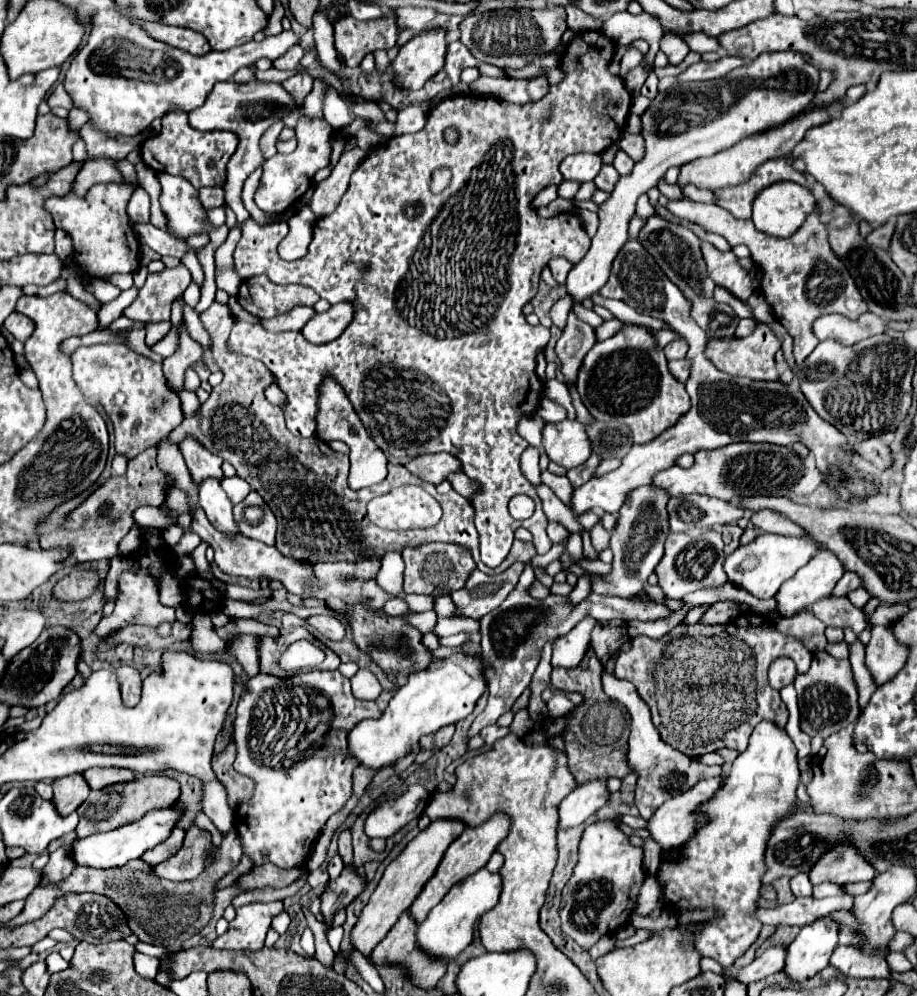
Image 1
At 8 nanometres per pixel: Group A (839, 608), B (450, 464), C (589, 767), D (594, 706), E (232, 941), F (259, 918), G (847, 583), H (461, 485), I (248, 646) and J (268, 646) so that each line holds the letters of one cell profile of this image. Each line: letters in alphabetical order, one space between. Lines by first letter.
A
B
C D
E F
G
H
I
J

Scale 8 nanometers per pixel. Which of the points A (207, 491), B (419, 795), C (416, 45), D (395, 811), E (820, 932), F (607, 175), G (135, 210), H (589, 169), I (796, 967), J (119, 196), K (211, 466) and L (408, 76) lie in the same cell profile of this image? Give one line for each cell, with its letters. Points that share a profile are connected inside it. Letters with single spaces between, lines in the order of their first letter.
A
B D
C L
E I
F
G
H
J
K

